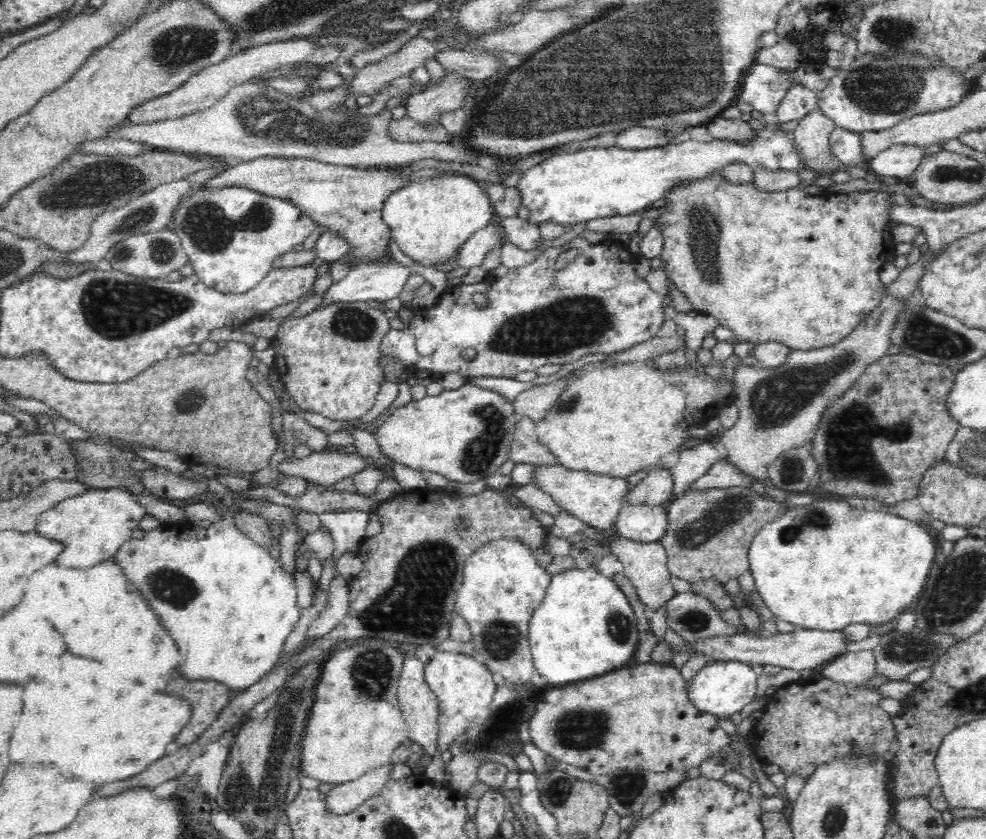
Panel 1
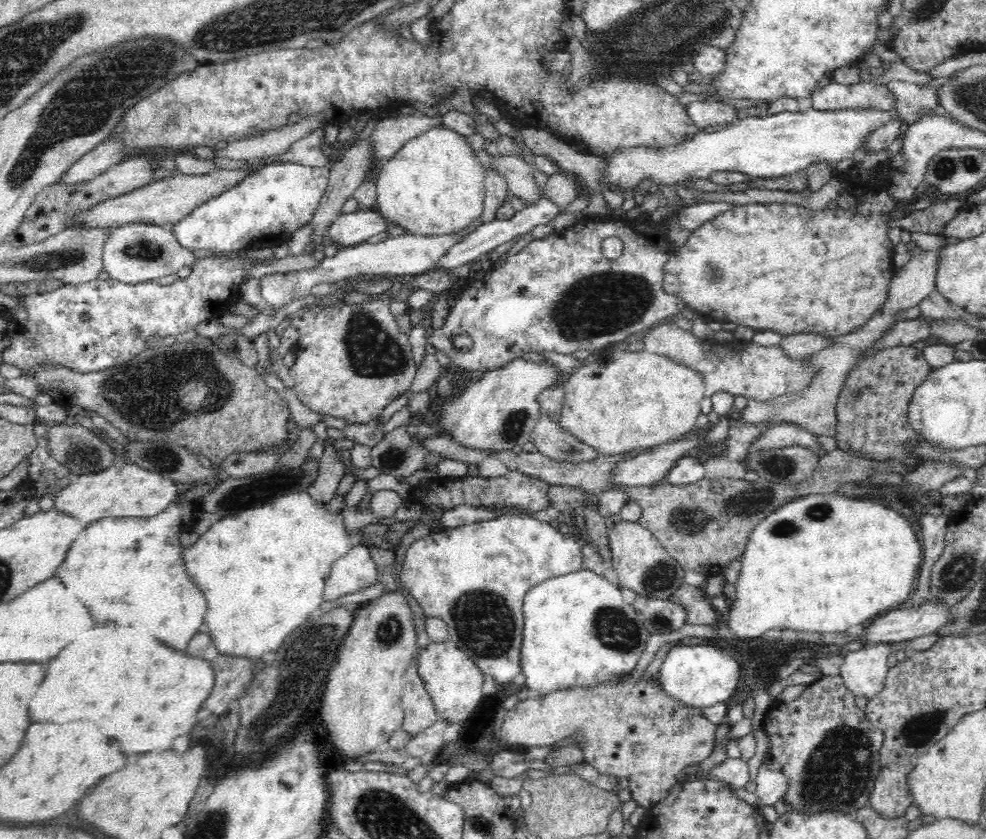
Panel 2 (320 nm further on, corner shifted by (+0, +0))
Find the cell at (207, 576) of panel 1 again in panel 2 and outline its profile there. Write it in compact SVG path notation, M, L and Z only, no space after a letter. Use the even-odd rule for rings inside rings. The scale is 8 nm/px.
M304 491L280 494L268 502L234 513L232 516L226 516L226 518L221 518L218 522L215 522L204 534L199 536L200 540L192 548L186 548L186 550L182 548L185 572L194 580L193 585L200 589L200 593L204 593L204 600L208 601L208 610L204 614L202 630L208 632L209 636L212 637L212 645L216 646L216 649L222 654L232 657L250 657L254 661L260 659L265 652L278 650L288 634L304 624L308 616L314 613L316 608L325 601L323 590L332 563L337 558L344 556L348 550L352 550L352 546L366 546L368 538L364 538L362 534L366 534L366 532L362 532L362 530L364 528L360 527L359 531L349 532L342 511L332 514L328 510L327 504L322 505L316 502L309 492Z

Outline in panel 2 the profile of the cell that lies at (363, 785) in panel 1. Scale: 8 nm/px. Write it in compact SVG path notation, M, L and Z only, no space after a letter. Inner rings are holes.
M442 718L435 720L428 728L420 730L414 734L410 742L405 746L405 750L412 757L421 758L422 756L436 755L444 746L444 730L448 728L449 723Z

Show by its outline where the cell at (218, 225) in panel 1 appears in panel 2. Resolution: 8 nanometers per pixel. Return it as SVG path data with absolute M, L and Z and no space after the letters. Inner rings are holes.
M292 163L261 164L256 172L240 184L198 205L188 216L173 224L173 233L178 242L189 251L211 250L221 256L238 256L243 252L271 249L287 242L290 236L313 218L329 184L330 167L311 167Z

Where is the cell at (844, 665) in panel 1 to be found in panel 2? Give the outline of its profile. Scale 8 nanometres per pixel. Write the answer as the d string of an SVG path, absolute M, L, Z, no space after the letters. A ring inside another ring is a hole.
M876 643L876 646L850 649L844 653L840 676L855 697L872 700L886 682L890 658L898 652L895 643Z

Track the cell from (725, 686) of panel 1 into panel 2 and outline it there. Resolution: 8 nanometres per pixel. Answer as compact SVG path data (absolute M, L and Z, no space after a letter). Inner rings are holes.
M676 644L666 654L659 668L659 685L664 692L692 707L707 707L719 702L733 701L738 682L740 682L740 664L724 652L712 645Z

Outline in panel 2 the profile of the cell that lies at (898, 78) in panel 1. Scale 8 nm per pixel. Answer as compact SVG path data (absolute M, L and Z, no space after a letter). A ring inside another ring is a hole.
M872 77L869 81L852 82L844 85L832 82L811 92L812 109L820 111L857 110L882 111L896 110L899 101L890 91L891 82L879 82Z

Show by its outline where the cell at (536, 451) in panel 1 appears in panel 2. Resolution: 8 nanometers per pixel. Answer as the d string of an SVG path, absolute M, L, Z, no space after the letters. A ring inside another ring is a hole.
M541 414L538 418L530 434L530 441L536 445L540 454L557 462L577 464L595 460L600 456L592 446L586 446L584 442L576 440L546 414Z

